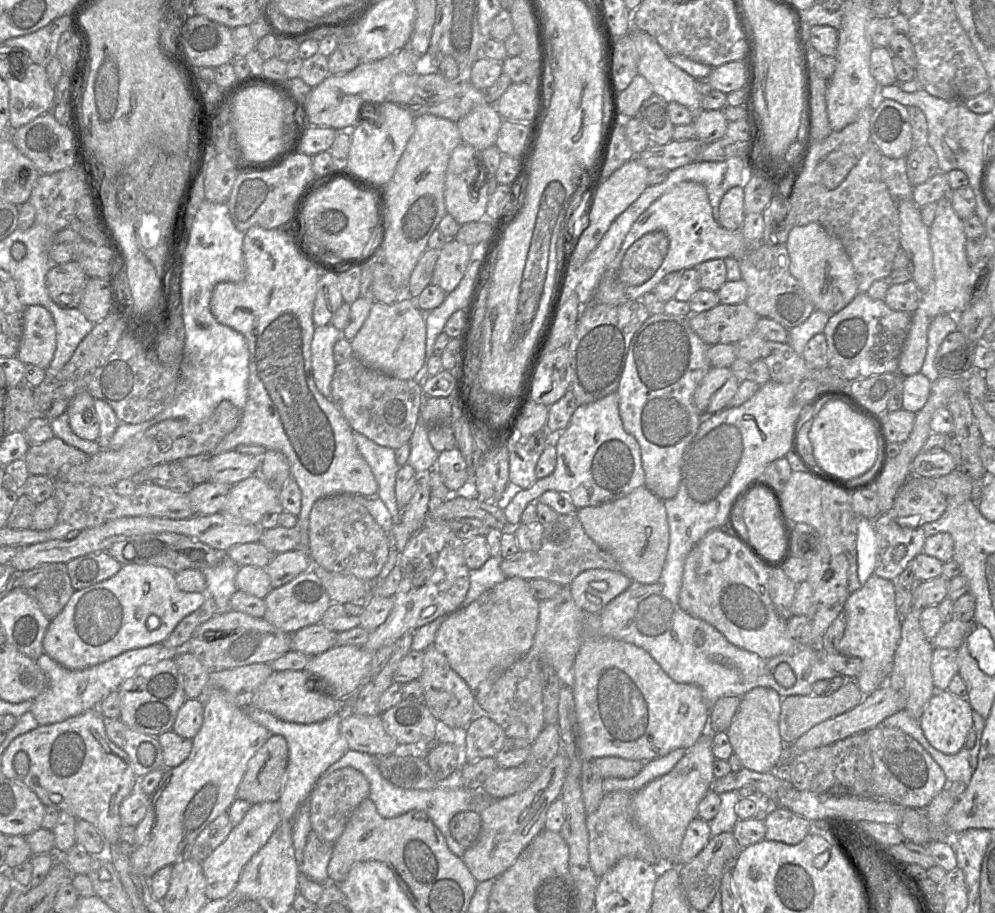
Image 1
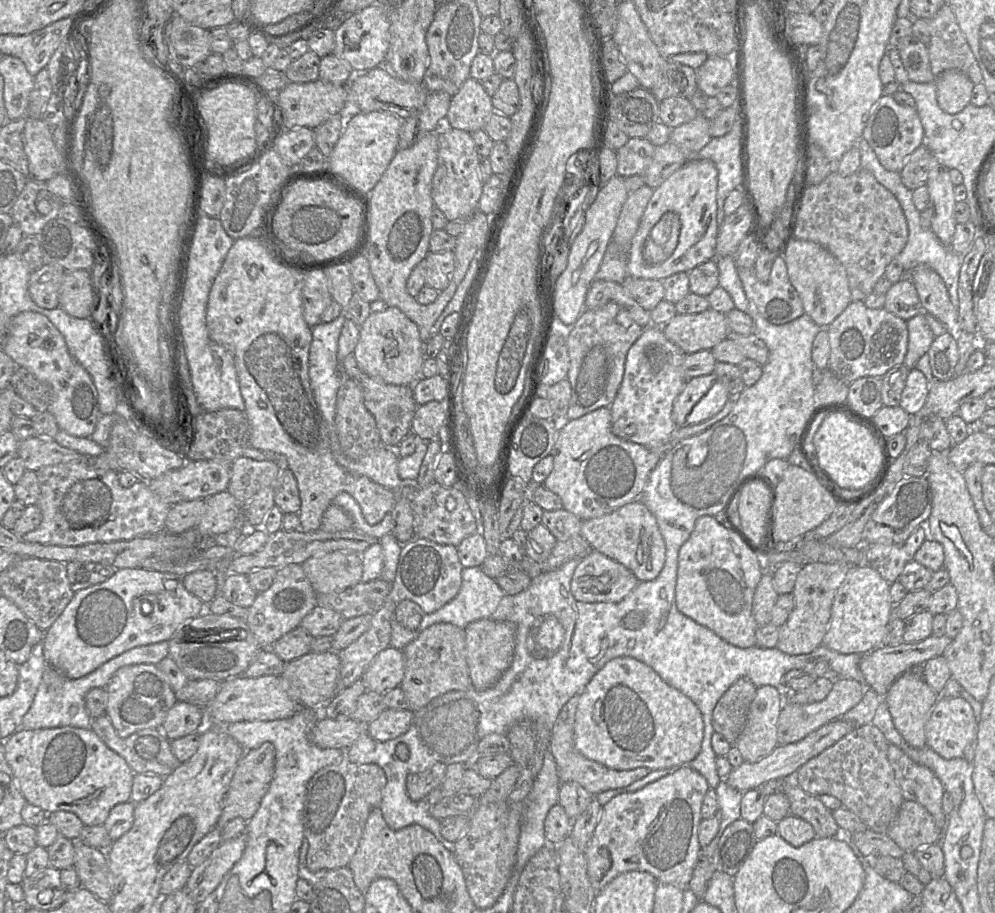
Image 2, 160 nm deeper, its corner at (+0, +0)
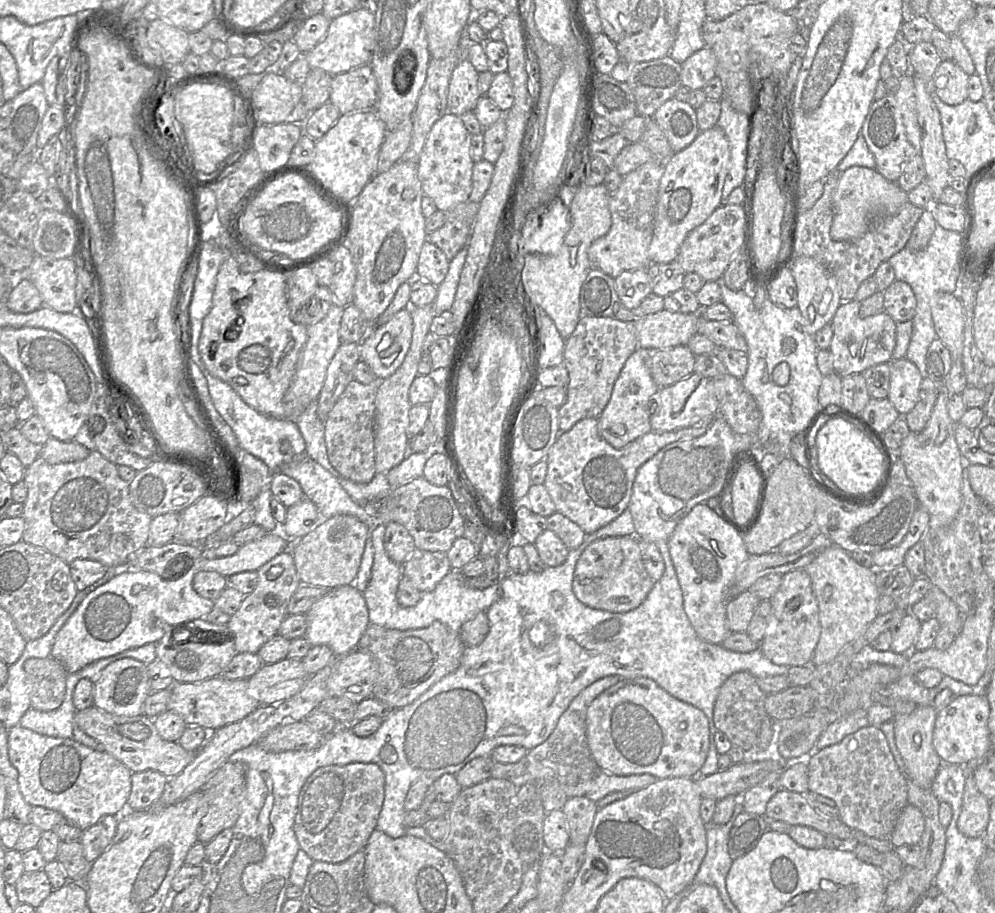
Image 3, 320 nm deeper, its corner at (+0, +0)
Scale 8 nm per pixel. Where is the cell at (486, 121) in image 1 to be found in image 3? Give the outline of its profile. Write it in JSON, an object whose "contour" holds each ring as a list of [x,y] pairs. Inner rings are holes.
{"contour":[[[463,59],[455,67],[448,89],[448,111],[461,116],[473,111],[481,95],[478,90],[479,73],[468,59]]]}

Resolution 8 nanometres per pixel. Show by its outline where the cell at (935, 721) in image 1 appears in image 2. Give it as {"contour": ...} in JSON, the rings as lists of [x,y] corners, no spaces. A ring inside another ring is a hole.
{"contour":[[[940,696],[925,724],[926,745],[944,759],[963,757],[977,727],[973,709],[964,698]]]}

